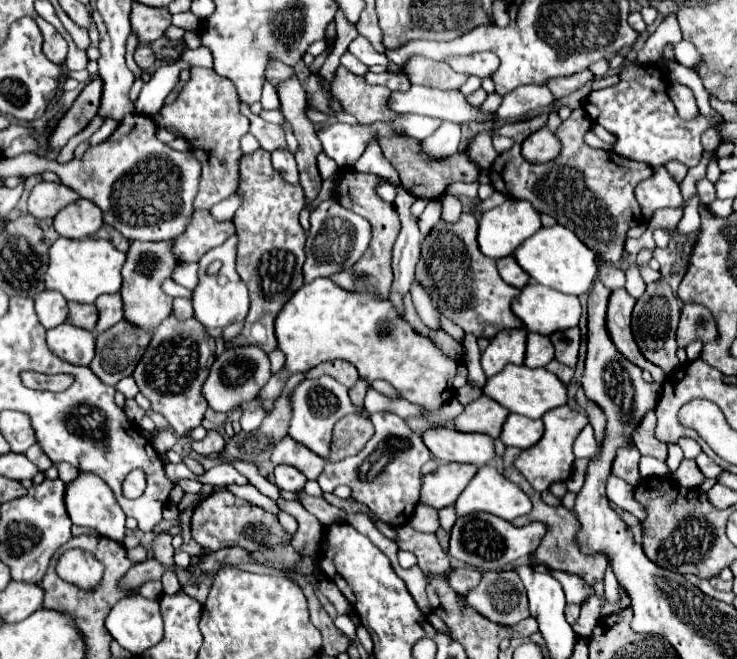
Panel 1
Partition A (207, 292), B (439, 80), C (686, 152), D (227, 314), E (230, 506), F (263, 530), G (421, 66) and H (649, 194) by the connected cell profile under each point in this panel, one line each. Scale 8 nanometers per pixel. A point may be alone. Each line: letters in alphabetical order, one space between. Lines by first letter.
A D
B G
C
E F
H

